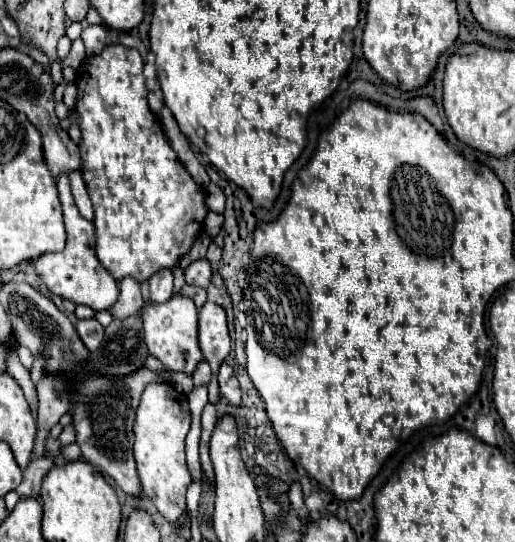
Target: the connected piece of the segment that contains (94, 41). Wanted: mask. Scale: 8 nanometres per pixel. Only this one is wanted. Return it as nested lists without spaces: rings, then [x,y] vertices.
[[[96,24],[96,26],[86,26],[82,32],[82,40],[86,46],[86,54],[100,54],[100,50],[104,50],[106,46],[106,30],[104,26]]]

